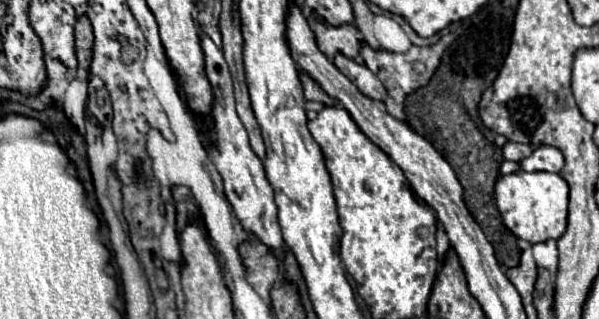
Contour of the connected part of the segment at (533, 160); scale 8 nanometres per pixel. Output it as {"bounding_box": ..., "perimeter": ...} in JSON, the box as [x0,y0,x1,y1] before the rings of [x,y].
{"bounding_box":[520,147,564,173],"perimeter":[[[536,147],[534,153],[520,163],[522,171],[548,171],[560,173],[564,167],[564,157],[556,147]]]}

